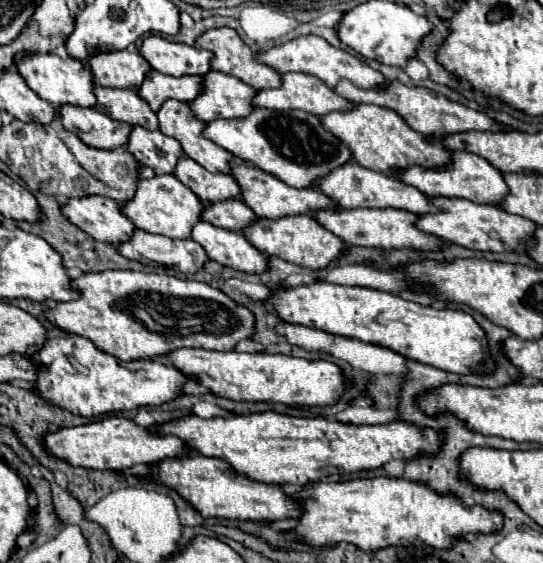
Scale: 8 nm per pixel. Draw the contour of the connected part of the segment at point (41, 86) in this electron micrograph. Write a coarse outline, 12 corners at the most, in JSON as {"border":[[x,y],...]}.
{"border":[[53,53],[21,55],[27,85],[55,107],[99,107],[93,71]]}

